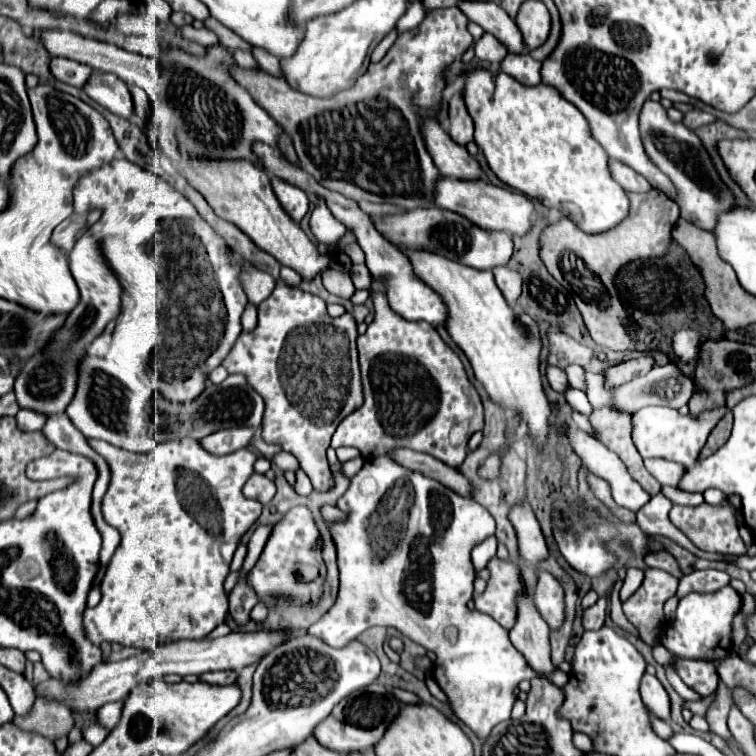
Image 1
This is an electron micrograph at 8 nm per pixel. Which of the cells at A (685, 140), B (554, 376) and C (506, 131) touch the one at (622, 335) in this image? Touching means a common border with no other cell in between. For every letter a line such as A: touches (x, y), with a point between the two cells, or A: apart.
A: touches (679, 208)
B: apart
C: touches (602, 231)

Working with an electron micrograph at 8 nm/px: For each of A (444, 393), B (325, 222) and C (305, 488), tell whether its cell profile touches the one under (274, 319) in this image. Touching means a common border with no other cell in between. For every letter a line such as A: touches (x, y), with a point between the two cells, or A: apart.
A: touches (362, 390)
B: apart
C: touches (308, 477)

